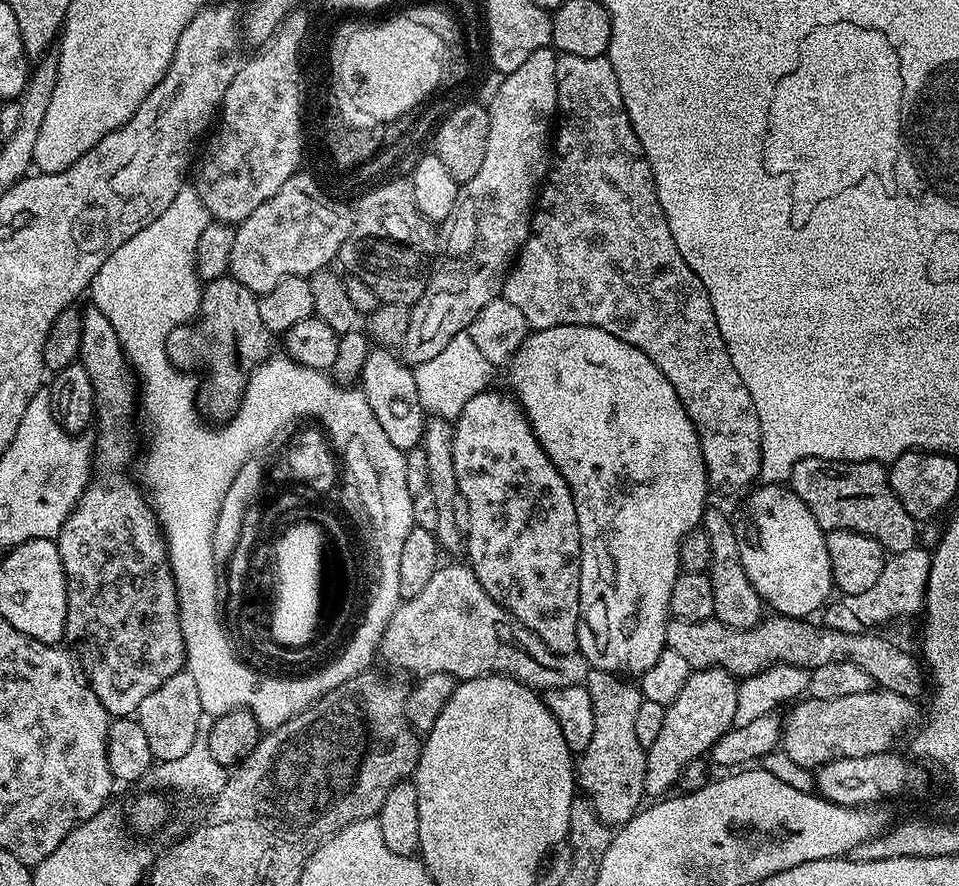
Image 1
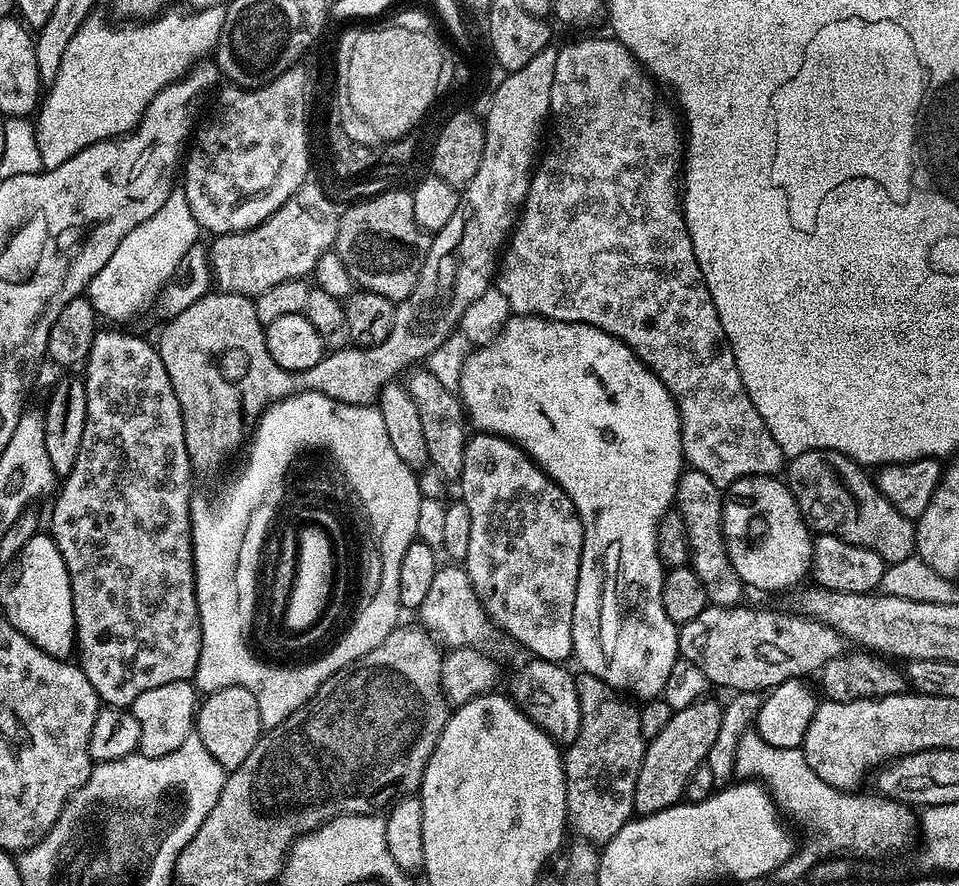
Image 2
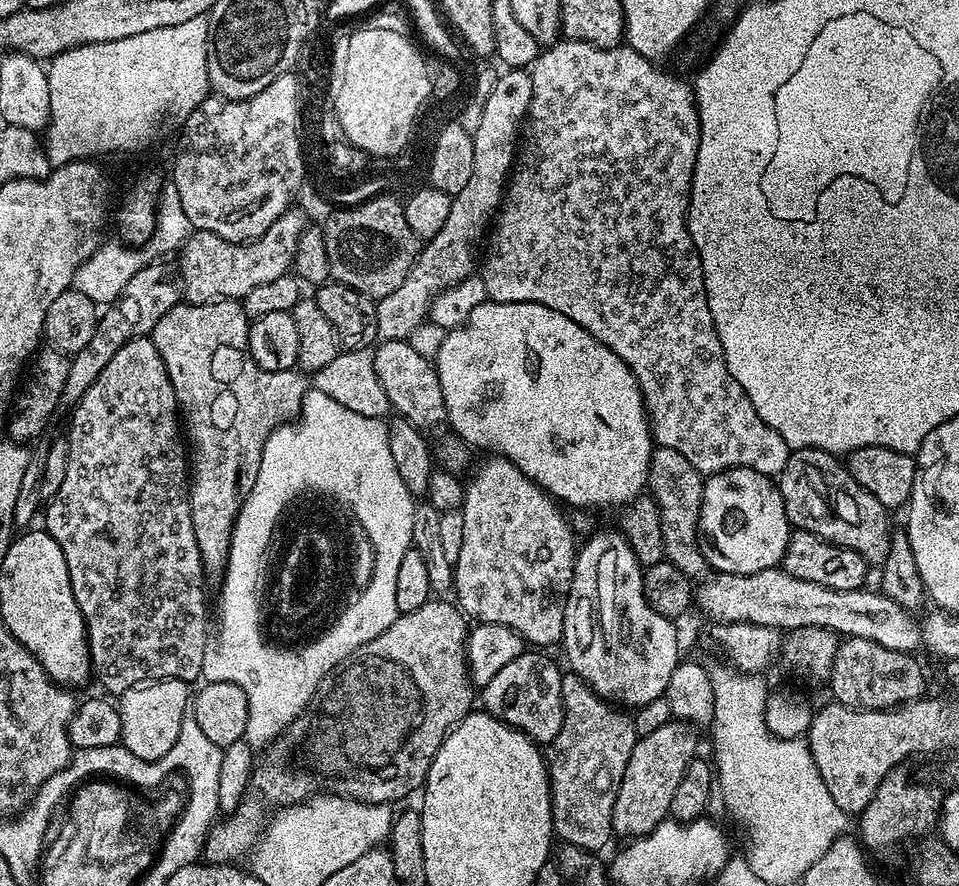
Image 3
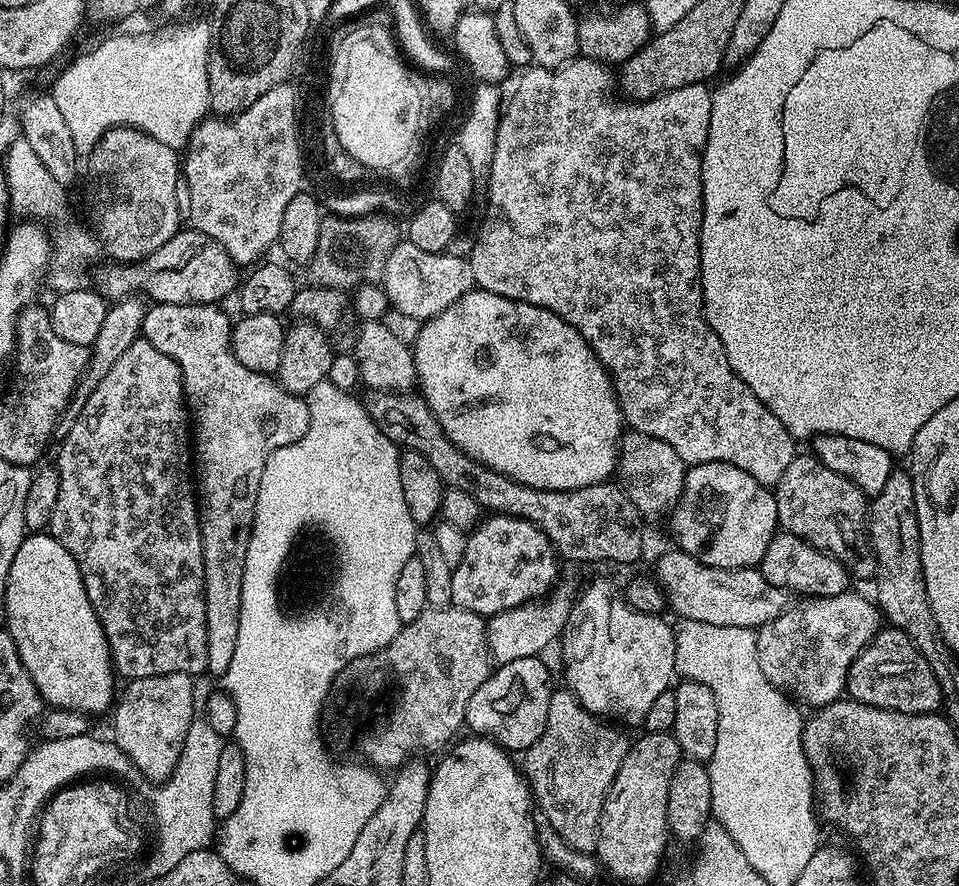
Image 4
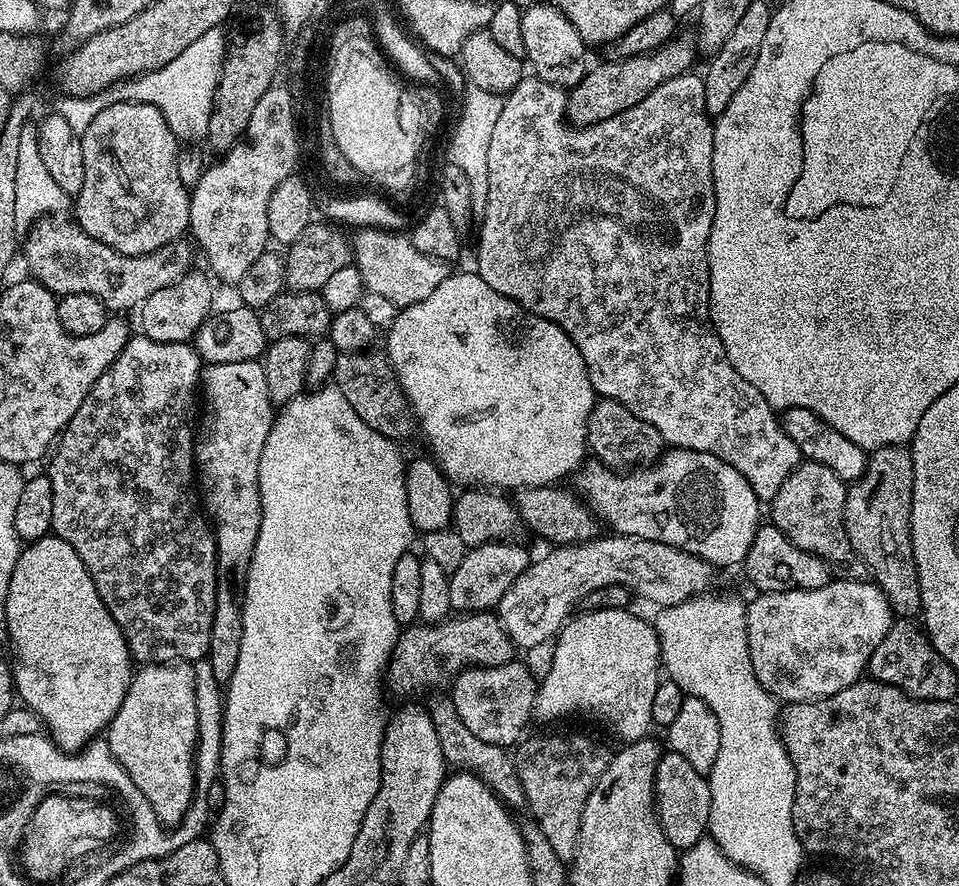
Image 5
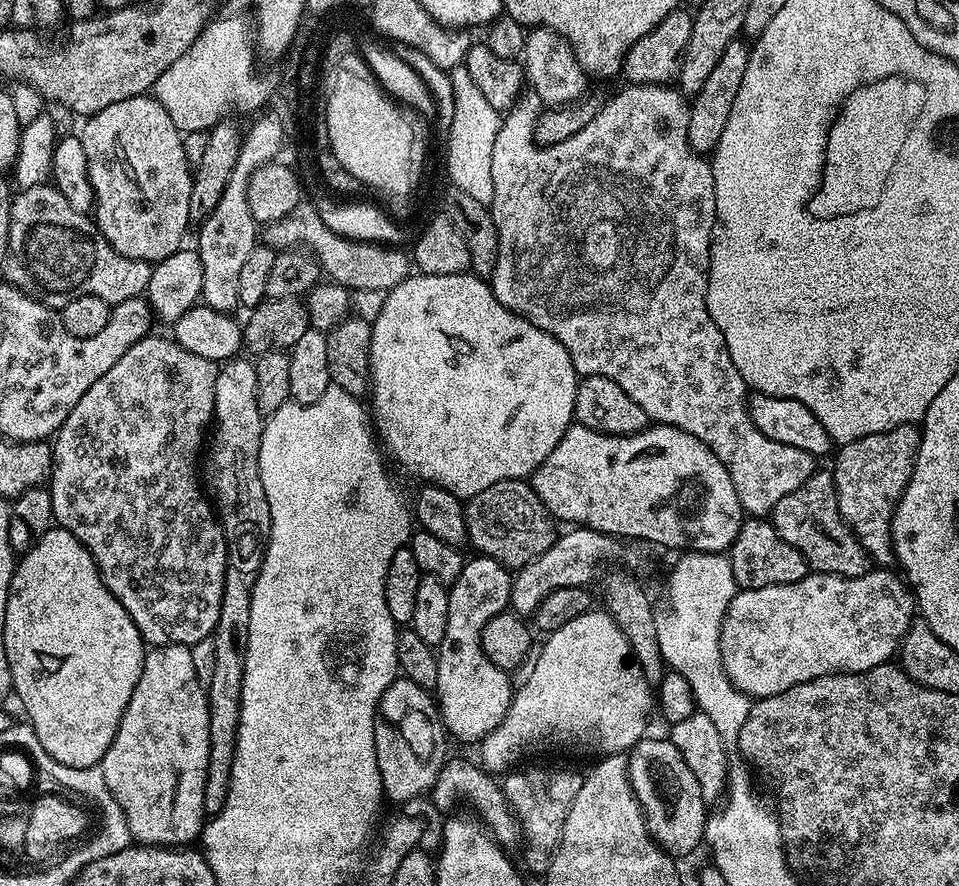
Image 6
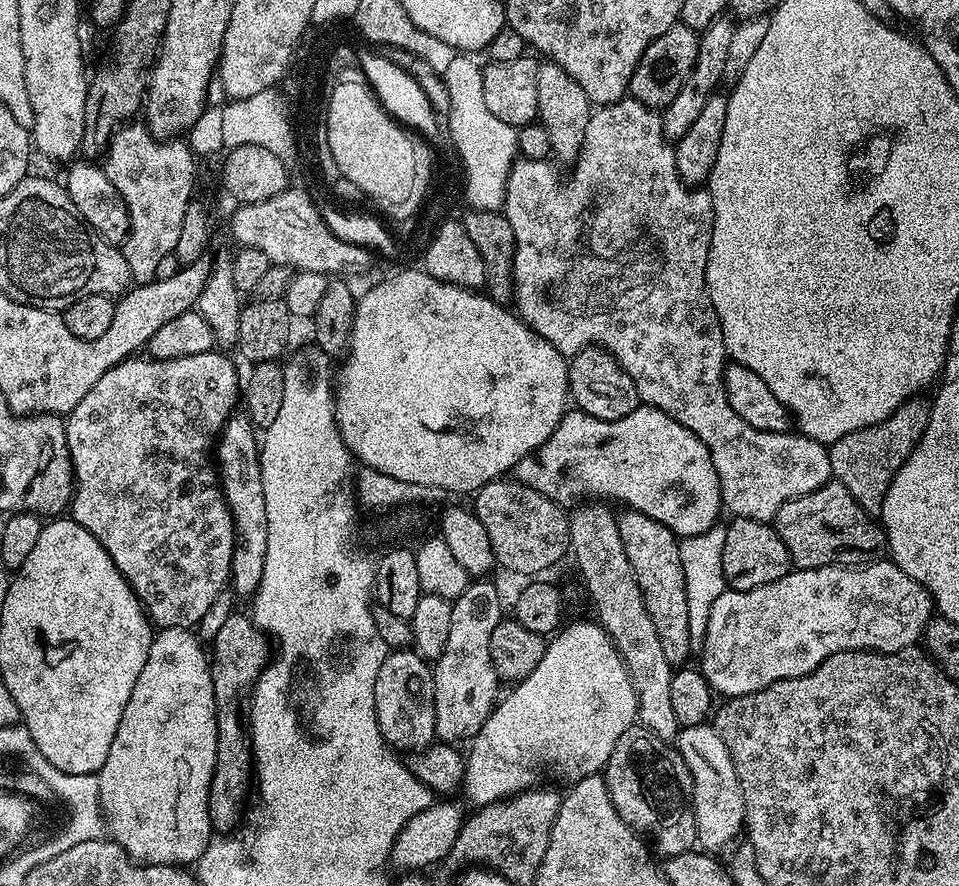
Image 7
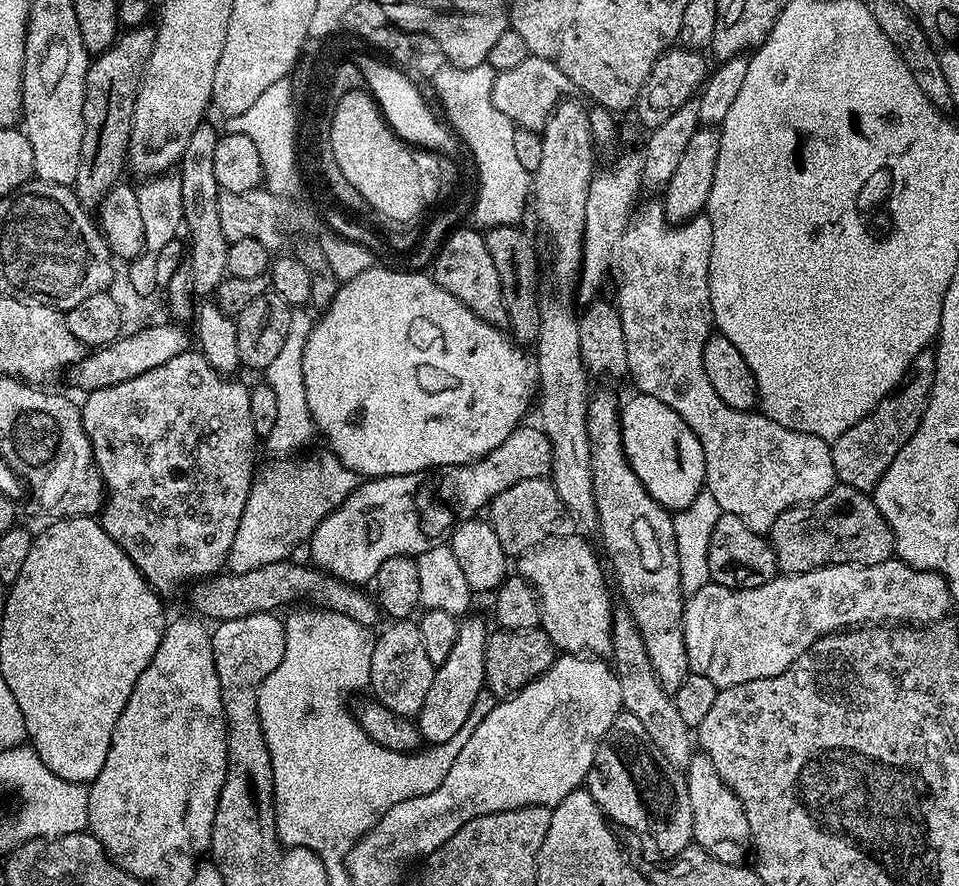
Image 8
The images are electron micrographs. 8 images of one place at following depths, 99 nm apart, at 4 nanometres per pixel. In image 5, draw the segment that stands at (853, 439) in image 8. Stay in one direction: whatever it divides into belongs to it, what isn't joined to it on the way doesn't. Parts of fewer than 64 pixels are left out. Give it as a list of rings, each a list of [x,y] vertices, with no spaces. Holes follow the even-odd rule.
[[[883,444],[868,456],[868,464],[859,480],[847,485],[844,503],[844,525],[850,538],[850,546],[857,557],[869,568],[871,579],[888,595],[893,613],[912,618],[920,611],[920,587],[916,581],[916,567],[912,557],[912,538],[908,535],[908,519],[912,513],[912,487],[914,486],[914,462],[911,447],[903,444]]]

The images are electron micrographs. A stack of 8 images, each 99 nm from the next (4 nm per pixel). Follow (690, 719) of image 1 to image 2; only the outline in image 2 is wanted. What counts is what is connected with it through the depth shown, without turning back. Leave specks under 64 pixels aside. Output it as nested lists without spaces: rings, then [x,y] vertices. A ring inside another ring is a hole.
[[[694,700],[685,708],[675,709],[666,726],[662,726],[662,730],[647,741],[640,767],[634,772],[636,789],[632,792],[632,800],[636,803],[637,813],[647,814],[668,808],[685,795],[693,770],[705,759],[711,744],[715,742],[721,709],[720,700]]]

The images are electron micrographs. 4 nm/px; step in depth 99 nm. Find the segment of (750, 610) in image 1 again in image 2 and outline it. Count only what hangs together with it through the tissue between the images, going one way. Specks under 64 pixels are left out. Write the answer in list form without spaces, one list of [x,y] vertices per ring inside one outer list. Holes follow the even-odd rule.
[[[695,470],[681,471],[680,480],[676,483],[674,508],[680,513],[684,523],[684,534],[690,553],[690,567],[701,580],[709,605],[734,608],[741,603],[740,595],[746,592],[746,588],[741,584],[728,558],[728,552],[724,549],[724,535],[720,527],[721,507],[722,492],[713,480]]]

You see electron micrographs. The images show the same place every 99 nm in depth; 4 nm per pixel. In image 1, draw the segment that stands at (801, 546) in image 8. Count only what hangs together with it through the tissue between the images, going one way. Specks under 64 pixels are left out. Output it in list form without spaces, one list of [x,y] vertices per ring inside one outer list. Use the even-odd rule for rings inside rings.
[[[802,458],[802,462],[794,466],[790,487],[794,494],[798,494],[798,498],[802,498],[802,502],[806,502],[810,514],[814,514],[818,526],[824,529],[825,533],[834,530],[850,530],[858,534],[866,534],[874,538],[874,542],[881,544],[885,553],[888,554],[910,550],[918,544],[918,539],[916,539],[918,522],[908,513],[906,506],[898,502],[898,494],[894,494],[888,481],[888,468],[879,460],[850,464],[847,460]]]

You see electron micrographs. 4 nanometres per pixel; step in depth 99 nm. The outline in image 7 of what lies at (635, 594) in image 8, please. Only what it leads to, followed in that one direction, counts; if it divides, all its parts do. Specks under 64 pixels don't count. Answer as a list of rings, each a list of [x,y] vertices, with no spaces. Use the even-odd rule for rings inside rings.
[[[631,510],[619,513],[616,525],[622,534],[626,558],[630,558],[638,590],[642,592],[642,602],[646,604],[646,611],[649,612],[654,622],[654,630],[662,642],[666,662],[674,666],[687,665],[688,654],[694,642],[690,638],[690,610],[686,606],[686,582],[682,574],[678,537],[666,526],[654,522],[654,518]]]

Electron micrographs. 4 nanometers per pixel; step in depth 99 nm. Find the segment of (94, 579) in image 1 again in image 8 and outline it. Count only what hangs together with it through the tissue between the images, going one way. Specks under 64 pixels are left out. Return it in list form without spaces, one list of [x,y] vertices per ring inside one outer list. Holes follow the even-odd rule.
[[[189,350],[178,354],[174,358],[170,358],[170,362],[162,362],[162,366],[154,366],[154,370],[146,370],[146,374],[138,374],[138,378],[130,378],[126,382],[118,382],[116,386],[106,386],[102,390],[94,390],[87,393],[83,397],[82,407],[80,408],[80,417],[82,418],[82,426],[86,430],[86,434],[90,438],[90,446],[92,447],[92,456],[96,459],[96,469],[100,471],[100,477],[104,480],[104,491],[106,493],[106,499],[102,511],[99,513],[98,519],[101,526],[106,530],[106,534],[110,534],[110,538],[114,538],[114,542],[118,542],[118,546],[122,546],[122,550],[130,558],[130,562],[134,562],[134,566],[143,575],[144,579],[161,594],[167,594],[172,592],[179,586],[183,580],[187,582],[195,582],[205,579],[209,576],[215,576],[227,565],[228,551],[232,549],[232,543],[234,542],[234,534],[238,534],[238,522],[242,522],[242,510],[246,510],[246,498],[250,494],[252,489],[252,481],[258,471],[258,463],[256,464],[256,443],[258,443],[258,437],[254,430],[254,421],[250,418],[250,388],[246,383],[239,384],[238,381],[232,380],[236,378],[225,378],[221,372],[214,370],[214,366],[210,366],[210,362],[206,362],[206,358],[201,356],[199,351]]]

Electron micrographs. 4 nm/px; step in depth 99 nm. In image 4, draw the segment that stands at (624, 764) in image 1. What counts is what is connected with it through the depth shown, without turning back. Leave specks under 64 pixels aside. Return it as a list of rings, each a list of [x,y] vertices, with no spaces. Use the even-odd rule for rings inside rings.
[[[556,690],[550,698],[546,728],[542,730],[538,742],[534,742],[534,746],[524,749],[522,753],[522,771],[535,807],[546,814],[554,830],[574,850],[595,853],[596,840],[600,837],[600,812],[604,809],[604,799],[630,747],[627,734],[619,730],[624,731],[615,723],[586,711],[572,692]]]

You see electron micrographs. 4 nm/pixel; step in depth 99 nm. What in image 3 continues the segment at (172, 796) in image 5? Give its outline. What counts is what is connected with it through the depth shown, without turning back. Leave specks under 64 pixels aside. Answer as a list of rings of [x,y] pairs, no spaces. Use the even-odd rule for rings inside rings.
[[[150,680],[119,693],[118,709],[121,716],[119,743],[131,754],[142,759],[158,760],[178,742],[182,718],[190,708],[189,685],[182,680]]]

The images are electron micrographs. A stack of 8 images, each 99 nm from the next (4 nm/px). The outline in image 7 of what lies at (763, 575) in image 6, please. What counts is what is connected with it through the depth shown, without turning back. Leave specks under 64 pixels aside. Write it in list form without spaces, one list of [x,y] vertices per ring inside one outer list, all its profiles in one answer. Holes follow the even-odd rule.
[[[741,516],[729,521],[726,524],[726,546],[722,546],[722,574],[731,591],[754,590],[758,586],[778,582],[778,578],[793,571],[790,554],[771,523]]]

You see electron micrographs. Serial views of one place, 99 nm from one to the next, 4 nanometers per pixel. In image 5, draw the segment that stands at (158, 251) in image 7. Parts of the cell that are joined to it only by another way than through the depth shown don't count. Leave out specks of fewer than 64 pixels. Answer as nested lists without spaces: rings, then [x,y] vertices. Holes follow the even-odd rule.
[[[125,100],[103,105],[90,126],[81,133],[81,142],[85,177],[82,189],[74,198],[72,214],[75,223],[86,234],[123,256],[144,256],[169,247],[181,237],[179,235],[183,231],[185,233],[189,229],[191,195],[178,173],[180,142],[157,107]]]

